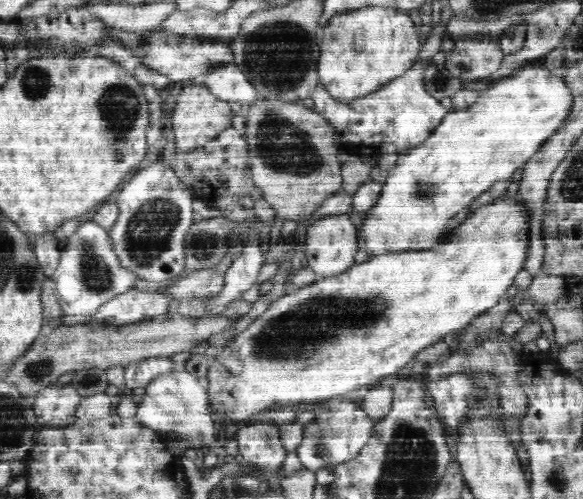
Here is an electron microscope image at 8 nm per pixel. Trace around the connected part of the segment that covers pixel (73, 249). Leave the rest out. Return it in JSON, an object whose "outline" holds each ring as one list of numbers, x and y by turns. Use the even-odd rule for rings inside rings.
{"outline":[[90,220,79,225,61,246,61,256,56,271,50,279,55,284,55,298,63,309,65,315,92,315,97,309,110,301,114,296,131,290,136,281,140,280,137,274,130,269,123,269,119,265,119,257,114,251,113,242,109,236,109,230,98,225,96,221]]}

